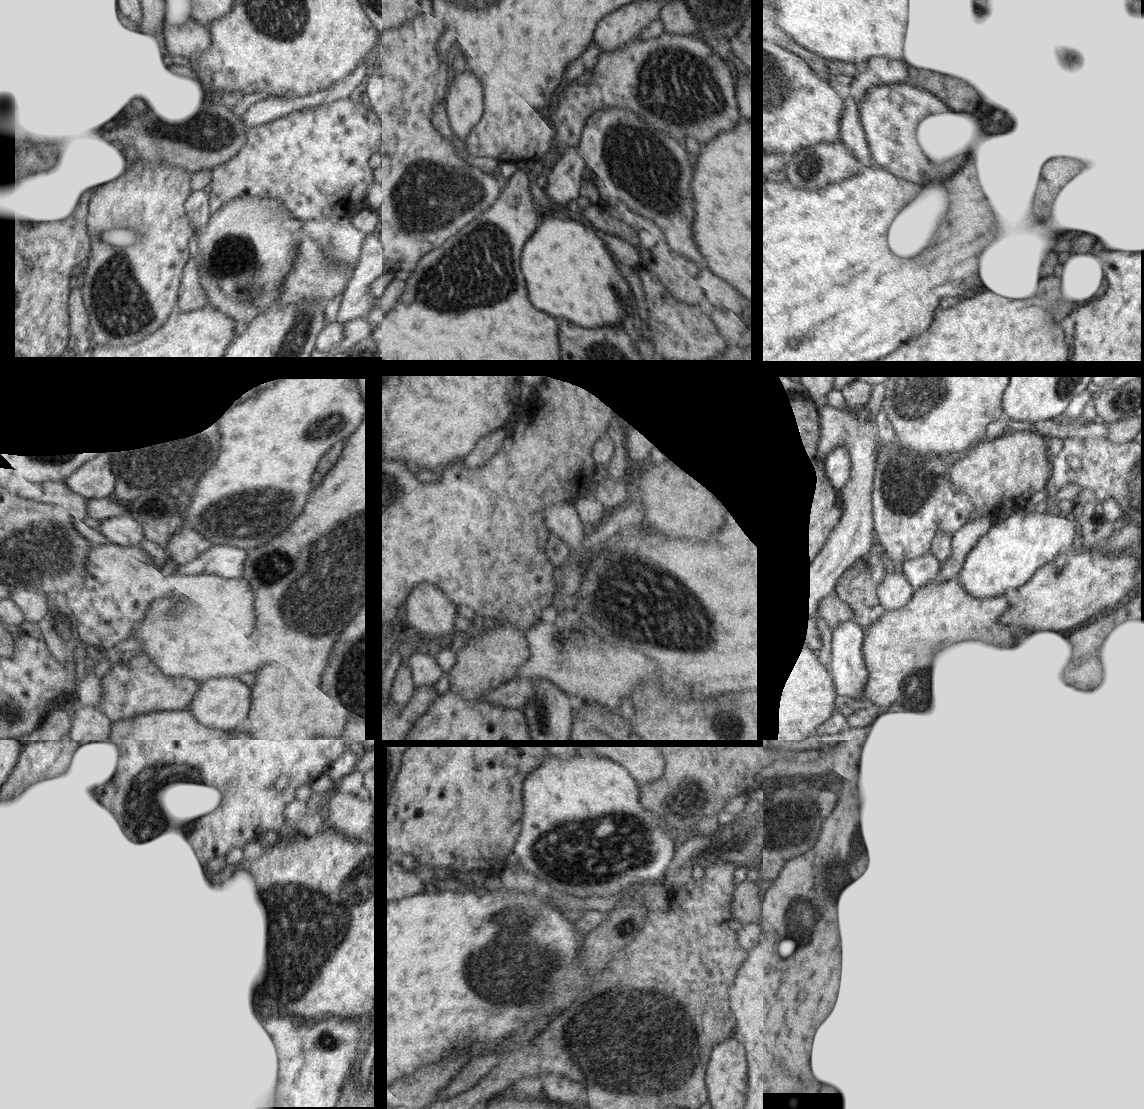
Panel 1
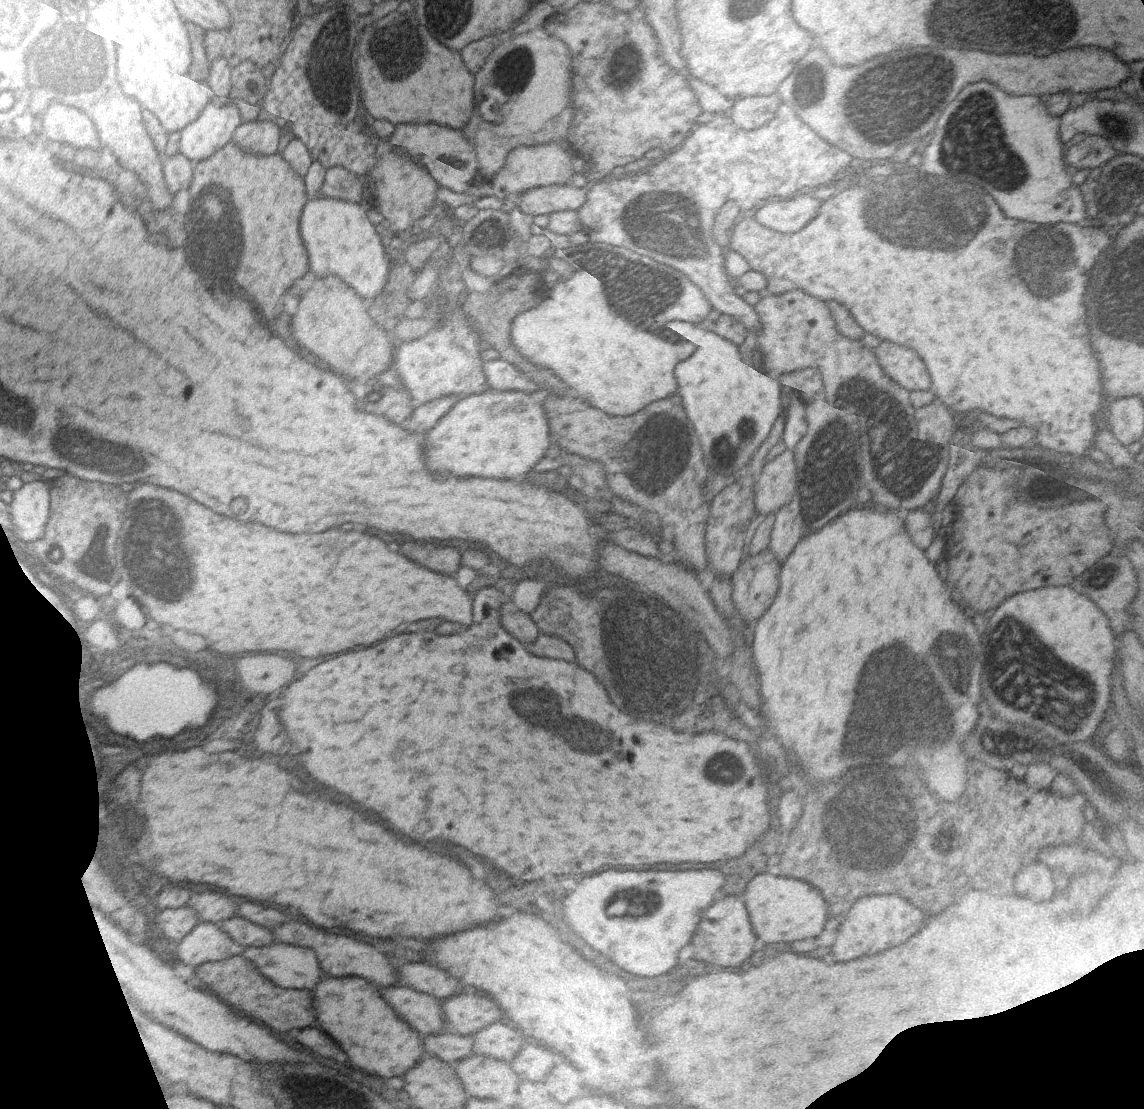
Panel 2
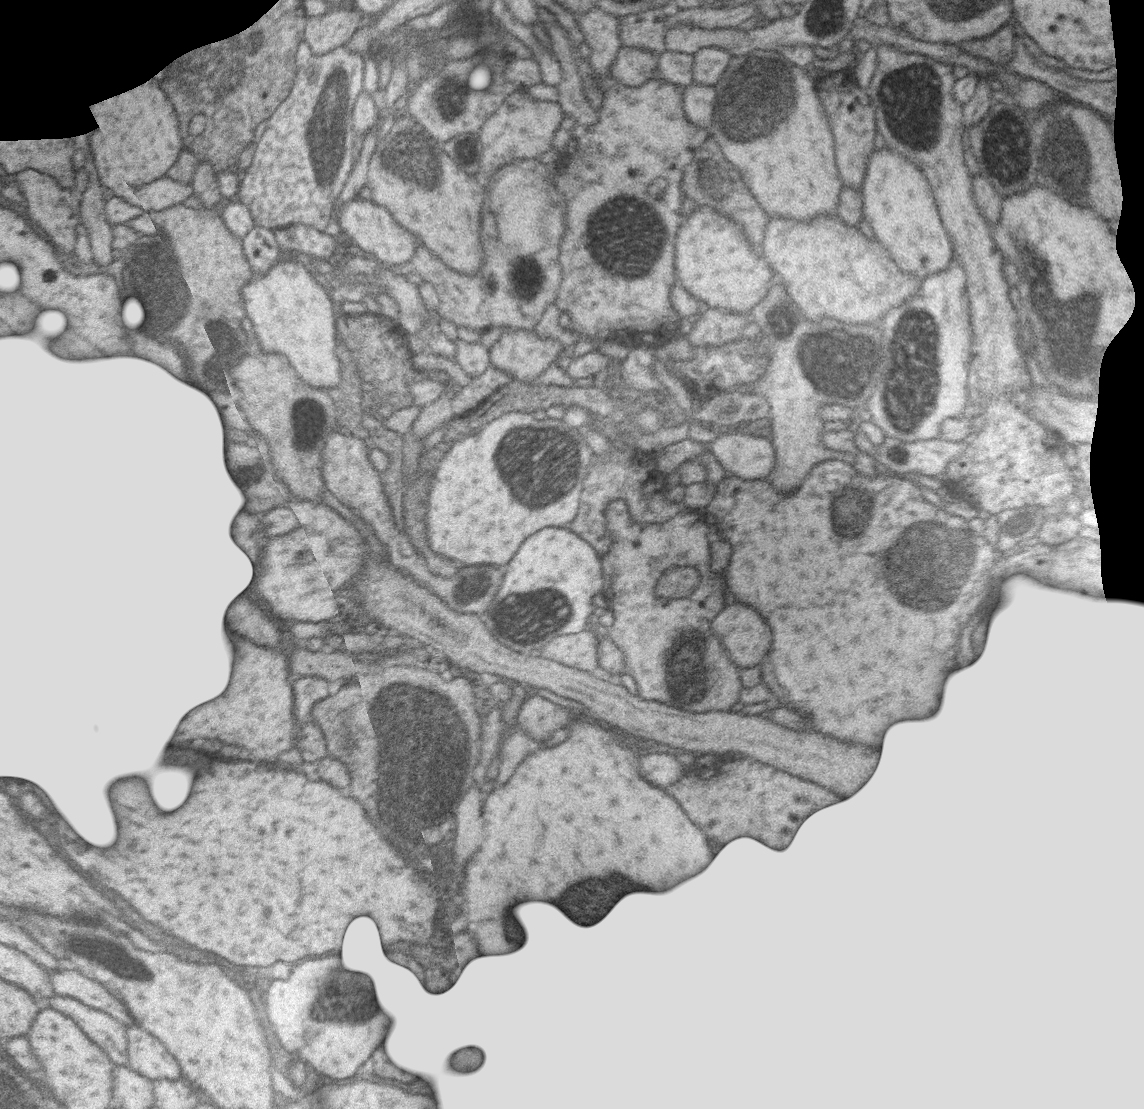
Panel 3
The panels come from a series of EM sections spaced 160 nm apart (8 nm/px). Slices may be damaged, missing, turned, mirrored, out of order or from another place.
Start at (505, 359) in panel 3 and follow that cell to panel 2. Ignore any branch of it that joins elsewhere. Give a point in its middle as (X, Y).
(529, 168)

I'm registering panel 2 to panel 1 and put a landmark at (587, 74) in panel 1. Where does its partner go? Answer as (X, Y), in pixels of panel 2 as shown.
(852, 339)

